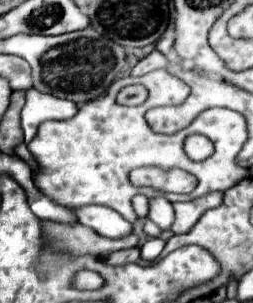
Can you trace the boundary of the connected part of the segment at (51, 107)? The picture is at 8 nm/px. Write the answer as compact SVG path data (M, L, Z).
M35 88L27 90L27 102L21 112L21 124L25 130L25 144L31 142L31 138L37 132L37 126L45 120L67 120L77 114L77 104L67 102L61 98L55 98L53 94L43 94Z

